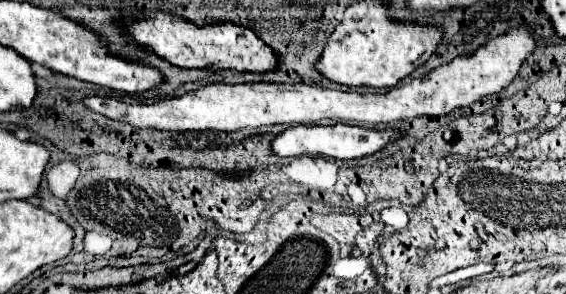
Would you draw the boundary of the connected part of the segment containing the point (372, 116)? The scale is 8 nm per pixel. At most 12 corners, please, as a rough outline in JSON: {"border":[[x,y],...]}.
{"border":[[518,25],[388,93],[206,85],[84,103],[162,131],[442,117],[498,93],[536,49]]}

